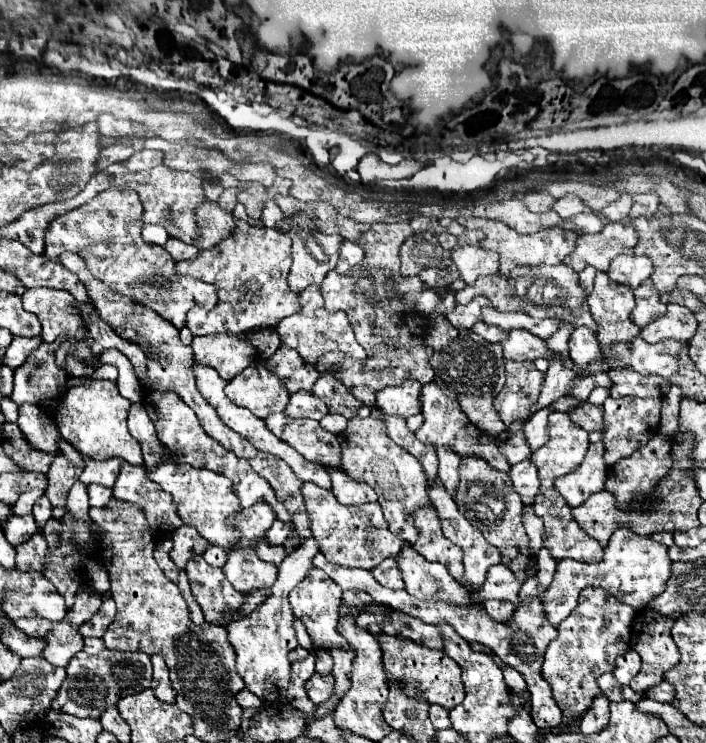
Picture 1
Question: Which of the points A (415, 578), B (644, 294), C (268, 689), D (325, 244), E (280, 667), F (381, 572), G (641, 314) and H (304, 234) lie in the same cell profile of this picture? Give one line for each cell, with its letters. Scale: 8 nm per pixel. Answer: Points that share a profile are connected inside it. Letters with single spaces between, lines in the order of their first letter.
A
B G
C E
D H
F

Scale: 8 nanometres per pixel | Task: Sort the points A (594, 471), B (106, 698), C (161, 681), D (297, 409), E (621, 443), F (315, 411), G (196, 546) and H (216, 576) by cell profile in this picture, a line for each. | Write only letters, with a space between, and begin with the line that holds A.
A
B
C
D F
E
G
H

